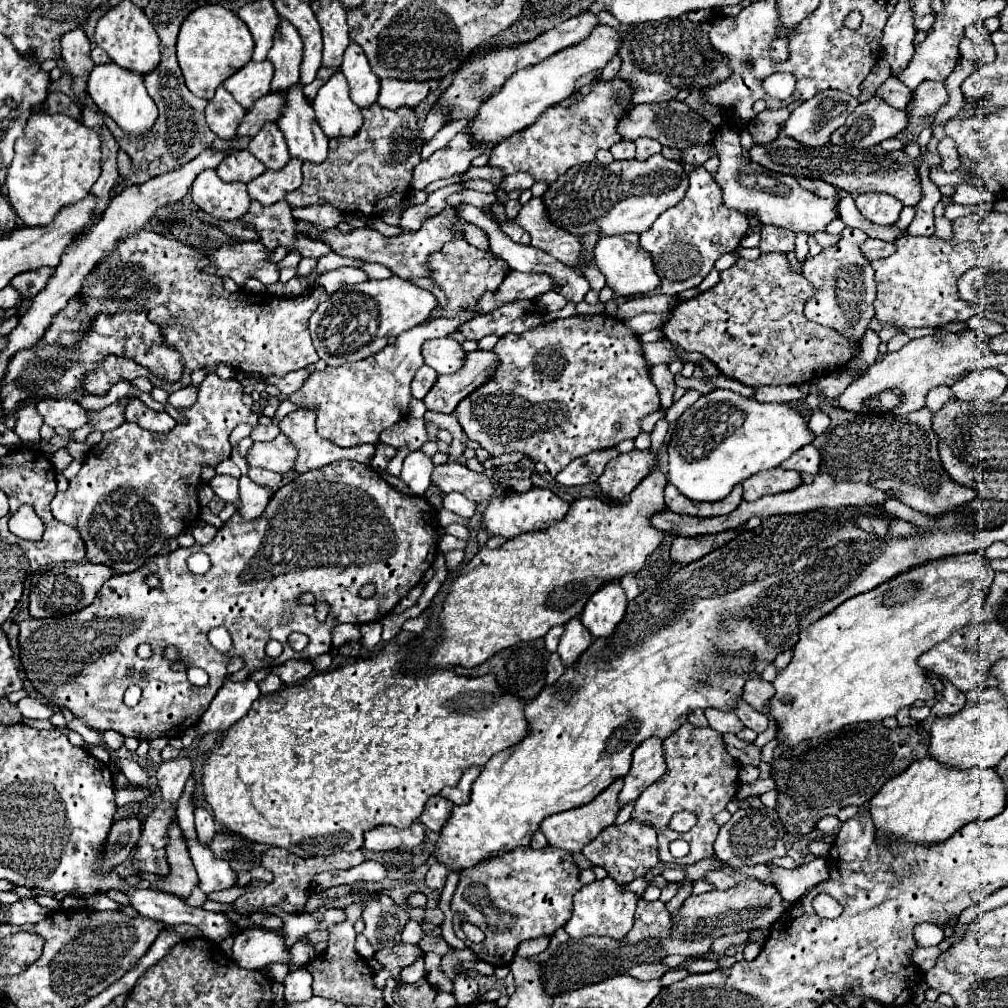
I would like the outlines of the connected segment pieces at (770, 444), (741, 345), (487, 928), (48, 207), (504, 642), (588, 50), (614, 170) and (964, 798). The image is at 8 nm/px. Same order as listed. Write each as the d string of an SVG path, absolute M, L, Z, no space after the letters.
M713 390L689 406L675 424L675 432L669 442L669 482L689 500L717 502L723 500L735 484L741 484L761 470L779 466L793 452L811 444L813 438L815 434L809 430L803 416L787 404L761 404L755 398L745 398L731 390Z
M769 252L761 254L757 260L739 258L731 268L721 272L721 280L707 292L697 294L691 300L681 300L669 314L663 324L663 334L669 342L679 344L687 352L699 352L709 358L721 374L739 380L747 386L765 386L765 384L803 384L817 376L825 376L841 370L847 360L851 360L855 348L851 340L841 336L833 328L809 322L803 314L805 300L811 300L817 294L817 288L805 280L801 272L793 272L787 260L787 254Z
M521 846L503 856L481 860L477 866L461 872L451 910L463 912L467 922L483 930L485 940L481 944L469 942L469 948L479 960L491 962L493 966L509 966L523 940L545 936L547 924L551 936L569 920L573 894L579 888L579 868L569 852L553 846L543 850Z
M31 114L23 136L15 142L15 158L7 172L7 200L25 226L51 224L63 206L83 200L101 172L101 142L97 132L87 128L81 120L65 114Z
M661 418L661 420L655 424L653 432L651 432L651 448L649 448L651 454L655 454L657 464L655 464L655 468L649 472L649 476L647 476L645 480L641 480L639 486L631 492L631 496L629 496L631 500L629 500L627 504L623 504L623 506L617 506L617 504L609 506L609 504L605 504L605 502L601 502L601 500L597 500L597 498L579 498L579 500L575 500L575 502L571 504L567 516L565 516L561 522L553 524L551 528L519 534L519 536L507 540L505 544L501 544L501 546L495 548L495 550L489 550L489 548L479 550L479 552L459 570L459 574L457 574L457 576L453 578L453 582L451 582L451 588L449 588L449 592L447 592L447 596L445 596L445 602L443 602L443 608L441 608L441 616L437 618L437 622L439 622L437 634L439 634L441 638L439 638L437 646L435 646L435 650L429 654L429 666L433 666L433 668L453 668L453 666L459 664L459 666L463 666L463 668L473 668L473 666L479 666L479 664L483 664L485 660L489 660L495 652L505 650L505 648L509 648L509 646L513 646L513 644L517 644L517 642L543 638L549 628L559 626L559 624L565 624L569 618L579 616L581 610L583 610L583 606L585 606L585 602L589 600L589 596L591 596L601 584L611 582L611 580L619 580L625 572L639 572L641 566L643 566L643 562L645 562L645 558L661 544L661 540L663 540L663 536L665 536L665 532L659 532L659 530L653 528L651 522L649 522L649 518L651 518L653 512L665 510L663 488L667 486L667 478L665 478L665 474L663 474L661 468L659 468L659 448L661 448L661 444L663 444L663 440L665 440L665 434L667 434L667 420Z
M597 24L597 28L589 34L589 38L585 38L581 44L563 48L561 52L555 52L553 56L549 56L549 60L543 60L533 68L515 72L503 84L497 96L491 96L489 100L485 100L485 104L481 104L477 112L477 120L473 120L473 130L469 130L473 134L473 140L497 144L509 138L511 134L531 126L549 106L555 106L567 100L569 96L573 96L577 92L575 88L581 76L591 72L599 76L601 70L613 60L613 56L617 56L621 48L621 40L623 40L621 30L607 24Z
M661 154L651 156L649 160L615 160L611 164L599 164L597 160L593 162L585 162L579 166L569 168L569 172L561 174L553 184L549 184L549 188L543 194L543 204L547 208L549 220L573 234L573 236L585 236L585 234L593 234L597 232L599 236L615 236L615 234L625 234L625 232L645 232L661 212L665 212L667 208L675 206L685 190L687 190L689 182L687 182L687 172L681 168L679 162L675 160L667 160Z
M933 758L913 762L903 774L895 776L881 786L877 796L869 802L869 812L877 830L877 842L889 846L895 840L905 840L921 846L933 846L949 840L957 830L973 820L989 820L1001 814L1005 808L1005 788L1001 778L993 768L969 768L969 770L949 770Z

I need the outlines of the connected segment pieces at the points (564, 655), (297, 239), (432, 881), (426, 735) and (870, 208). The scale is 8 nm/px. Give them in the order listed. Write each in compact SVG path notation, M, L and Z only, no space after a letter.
M579 618L569 620L563 628L565 628L565 632L561 634L557 652L559 652L561 660L567 666L573 666L575 660L579 658L579 654L593 642L593 636L591 636L589 630L583 628L583 624L579 622Z
M251 200L251 208L239 220L255 228L255 232L259 234L259 242L267 250L273 250L275 246L285 246L289 252L297 250L303 258L319 258L331 252L331 248L325 242L295 232L295 218L291 216L287 200L279 200L271 206L263 206L257 204L257 200Z
M435 864L427 872L425 882L427 882L429 888L443 888L445 886L445 880L447 880L447 874L449 874L449 868L445 864Z
M387 644L379 654L371 656L371 658L367 658L367 660L357 660L357 662L347 664L347 666L337 668L337 670L319 672L319 674L315 674L315 676L305 678L305 682L297 682L297 684L293 684L293 686L283 686L281 690L277 690L277 692L273 692L273 694L265 694L265 696L257 698L257 700L253 702L253 708L247 712L247 716L243 716L237 724L233 724L233 728L229 728L229 730L225 732L223 740L219 742L219 746L217 746L217 748L207 756L207 760L203 762L203 768L201 768L201 772L203 772L203 776L201 776L201 786L203 786L205 802L209 804L209 808L211 808L211 812L213 812L213 818L219 820L227 830L231 830L231 832L241 834L243 838L247 838L249 842L265 844L265 846L279 846L279 848L285 848L285 850L291 850L291 848L295 846L295 854L297 854L297 856L331 854L333 850L359 850L359 848L363 846L363 834L365 834L367 830L377 828L377 826L383 826L383 824L391 824L391 826L397 826L397 828L409 828L409 824L415 822L415 820L421 816L423 806L425 806L425 802L427 802L429 796L439 794L445 786L457 786L457 782L459 782L459 778L461 778L461 774L463 774L465 768L469 768L469 766L485 766L487 760L489 760L493 754L515 746L515 744L527 734L527 732L525 732L525 730L527 730L527 722L525 722L525 716L523 716L523 706L525 706L525 704L523 704L521 700L517 700L515 696L505 694L505 692L497 686L495 676L487 674L487 676L479 676L479 678L465 678L465 676L457 676L453 670L433 670L433 672L419 672L419 674L411 674L411 672L409 672L409 674L405 674L405 672L401 672L401 668L399 668L399 664L405 660L405 654L407 654L407 648L405 648L405 646Z
M861 194L855 198L859 212L873 224L895 224L899 220L903 204L889 194Z

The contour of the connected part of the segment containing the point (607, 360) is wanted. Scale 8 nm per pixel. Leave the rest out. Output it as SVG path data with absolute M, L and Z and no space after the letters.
M597 314L551 320L533 332L501 336L493 352L499 358L495 376L487 384L481 384L477 392L465 396L453 414L465 436L481 444L489 454L525 454L533 462L543 462L551 476L557 476L579 456L613 448L625 438L635 438L641 432L641 420L661 406L637 334L611 316Z

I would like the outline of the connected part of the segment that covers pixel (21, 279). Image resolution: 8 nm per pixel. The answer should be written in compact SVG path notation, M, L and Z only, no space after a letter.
M49 266L37 268L33 272L23 272L21 276L15 276L11 280L11 284L21 292L23 298L29 298L29 296L39 294L45 288L45 284L47 284L47 280L51 278L53 272L55 272L55 268L49 268Z

